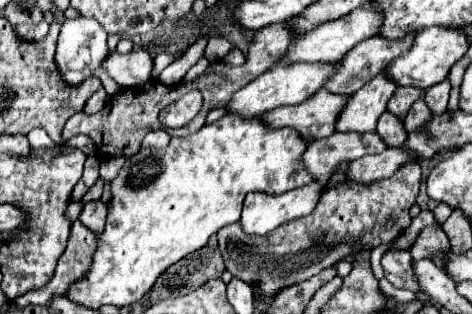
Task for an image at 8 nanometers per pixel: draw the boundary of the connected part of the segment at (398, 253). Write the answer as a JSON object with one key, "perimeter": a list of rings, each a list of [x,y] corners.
{"perimeter":[[[387,250],[381,258],[385,278],[395,286],[395,288],[405,288],[417,292],[417,282],[413,280],[411,272],[411,262],[413,258],[409,256],[407,250]]]}

